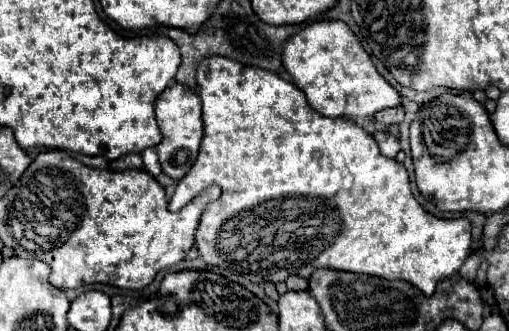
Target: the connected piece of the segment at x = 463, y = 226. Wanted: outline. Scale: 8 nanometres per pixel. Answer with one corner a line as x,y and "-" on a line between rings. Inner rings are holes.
210,56
198,64
196,72
196,82
198,82
198,96
202,100
202,120
204,120
204,138
200,144
198,158
190,172
178,182
176,192
168,204
170,210
176,210
176,206
186,206
194,196
198,196
206,186
216,184
222,188
220,200
210,204
200,220
200,228
196,230
196,246
200,248
200,256
206,264
220,266
220,268
230,268
236,274
242,274
250,282
268,282
278,274
298,274
302,278
310,278
314,268
334,268
334,270
346,270
346,272
356,272
356,274
370,274
370,276
380,276
386,280
406,280
414,284
418,290
422,290
426,296
432,296
434,288
438,282
458,274
466,258
470,256
470,246
472,246
472,232
470,232
470,220
460,218
460,220
440,220
426,212
418,200
412,196
410,182
408,182
408,172
404,166
400,166
396,160
386,158
380,154
376,140
356,122
340,116
340,118
326,118
310,110
306,96
302,94
300,88
296,88
292,82
284,80
282,76
254,68
254,66
244,66
238,64
230,58
224,56

